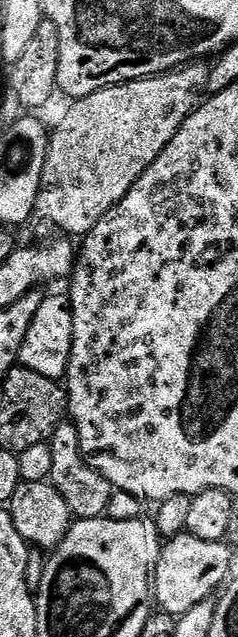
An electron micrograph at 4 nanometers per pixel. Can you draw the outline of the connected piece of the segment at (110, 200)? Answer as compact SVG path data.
M195 61L184 67L176 67L173 71L166 71L163 75L150 75L146 79L137 79L136 81L128 81L121 83L115 87L108 89L100 89L96 93L92 93L83 99L75 99L69 104L70 108L66 111L66 116L58 123L58 128L53 128L50 136L50 144L48 145L48 157L44 165L44 173L42 174L43 191L38 194L38 200L34 206L34 215L42 218L50 227L55 227L58 233L66 237L85 237L96 225L96 221L100 221L100 217L104 217L120 200L128 193L128 189L142 176L144 169L148 169L148 165L152 165L152 161L156 161L156 157L168 145L168 141L172 141L172 137L176 137L176 133L180 129L180 125L188 118L191 111L199 106L198 90L202 91L209 79L210 67L205 62Z

